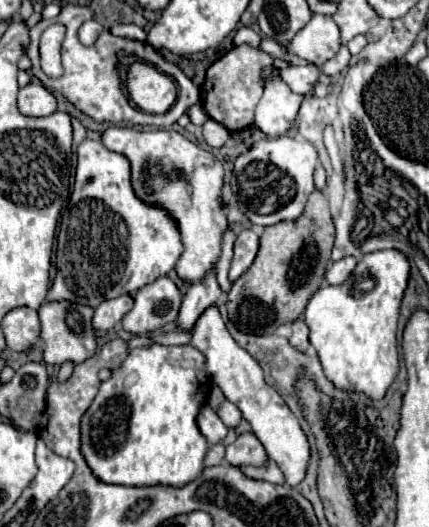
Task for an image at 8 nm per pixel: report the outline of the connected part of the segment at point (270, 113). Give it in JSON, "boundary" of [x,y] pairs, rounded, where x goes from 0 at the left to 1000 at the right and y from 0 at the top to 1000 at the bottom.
{"boundary":[[[639,144],[615,163],[592,231],[625,258],[657,258],[685,239],[699,194],[704,182],[681,175],[653,144]]]}

